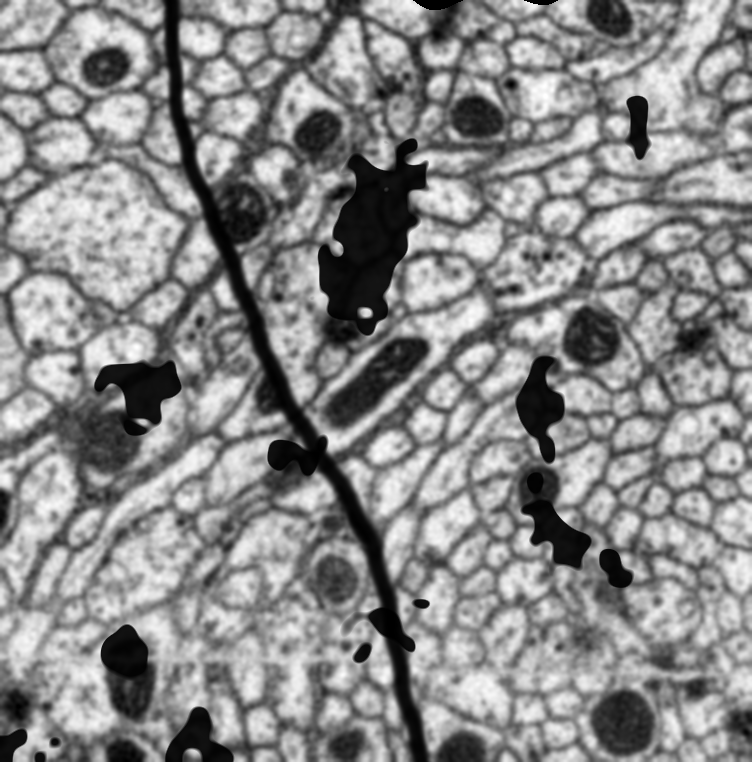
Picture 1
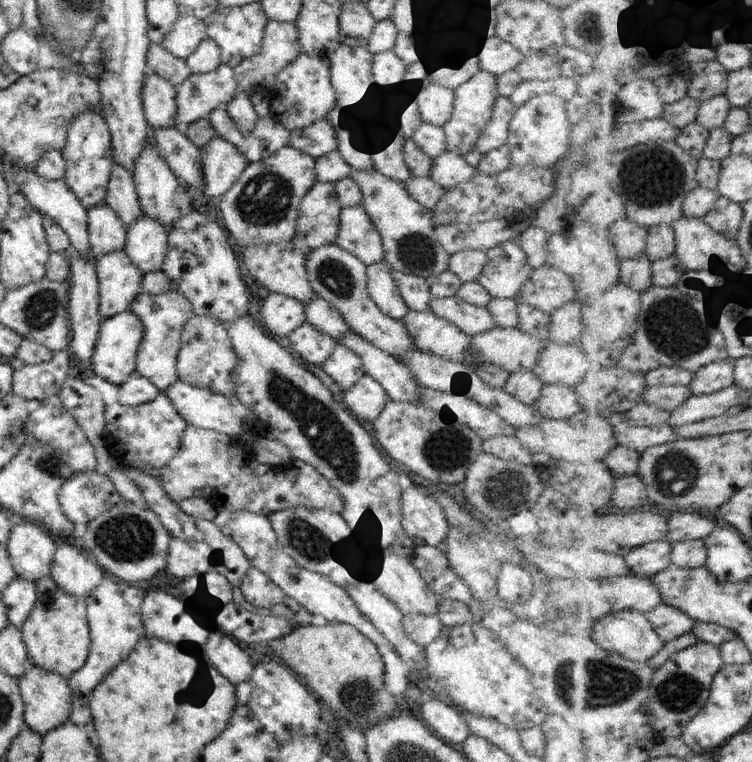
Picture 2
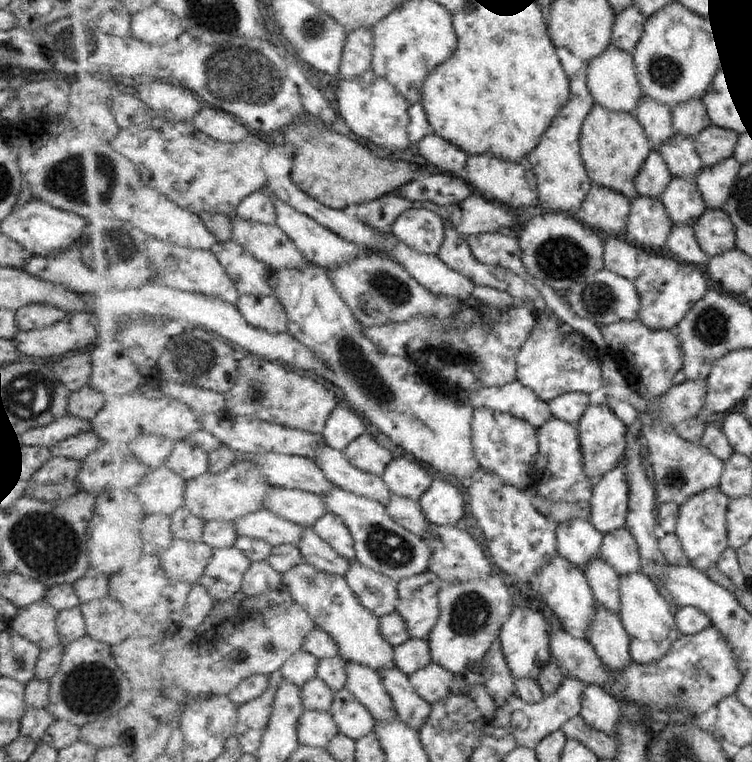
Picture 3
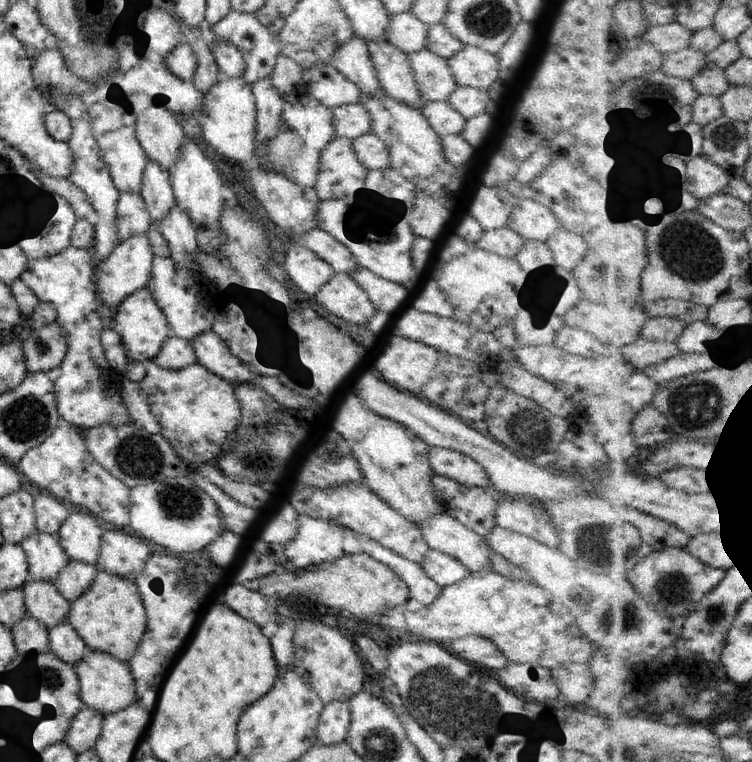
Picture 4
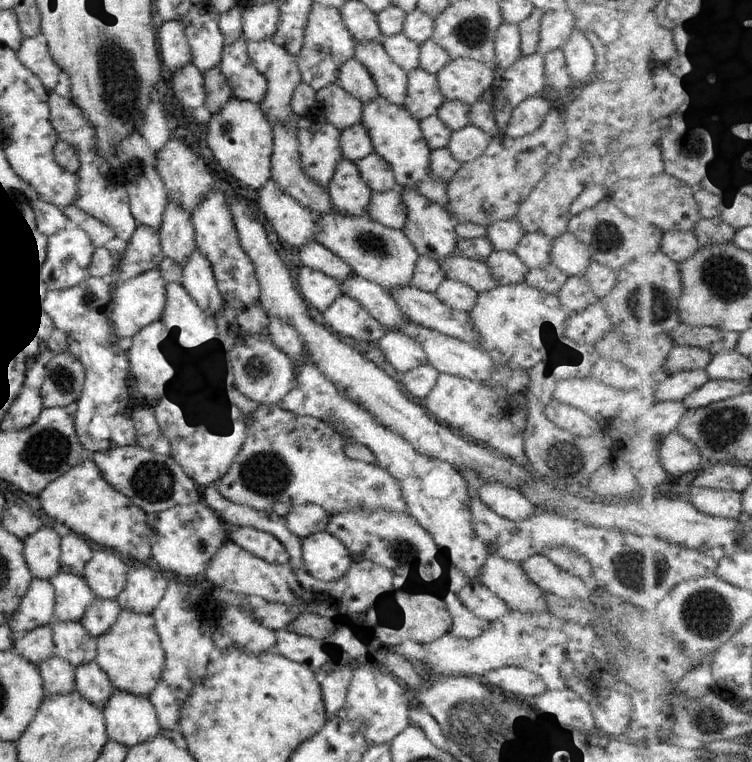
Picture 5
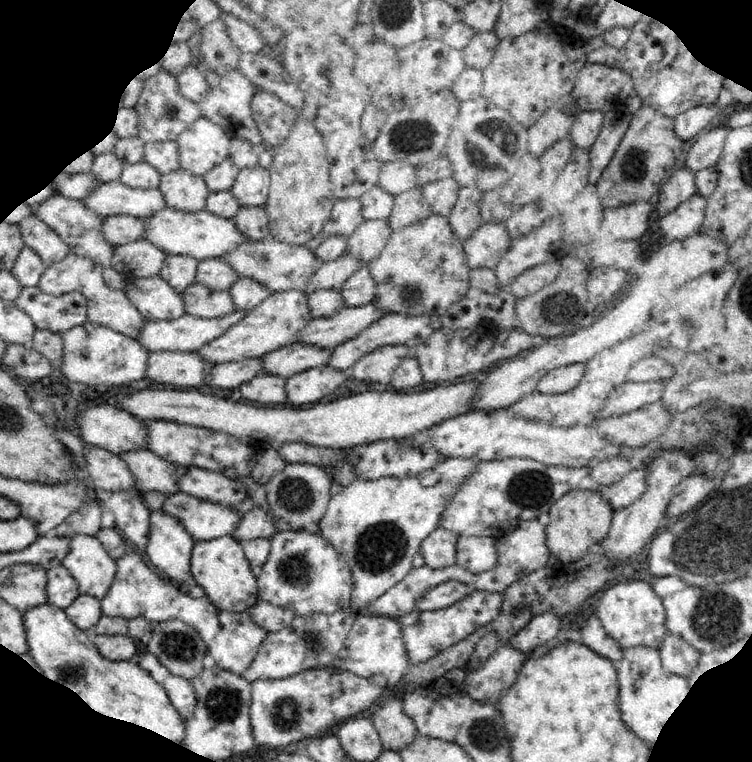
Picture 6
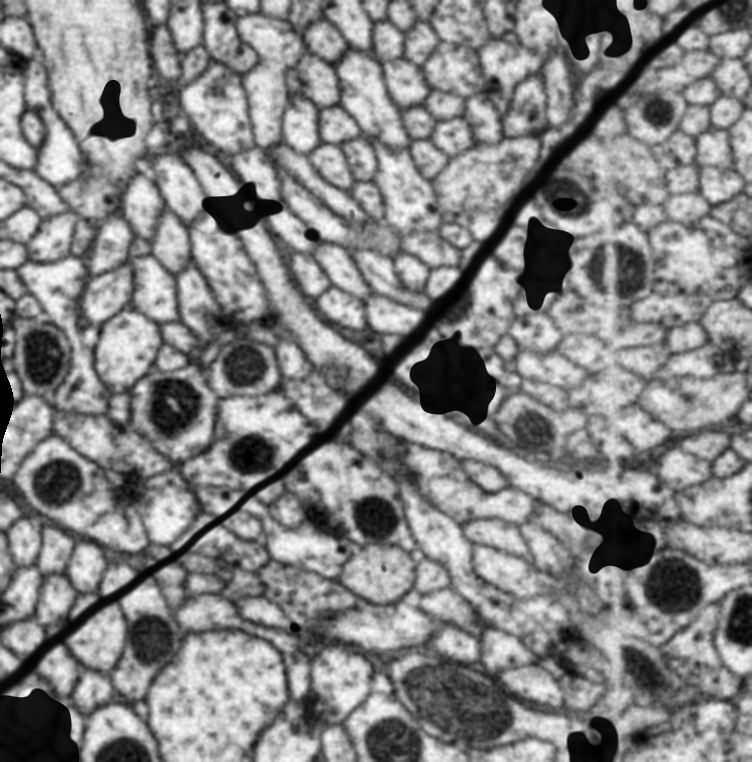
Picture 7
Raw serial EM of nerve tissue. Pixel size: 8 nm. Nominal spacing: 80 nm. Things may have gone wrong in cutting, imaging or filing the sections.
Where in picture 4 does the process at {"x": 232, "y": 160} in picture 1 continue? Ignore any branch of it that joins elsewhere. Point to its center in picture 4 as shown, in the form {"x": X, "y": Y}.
{"x": 122, "y": 554}

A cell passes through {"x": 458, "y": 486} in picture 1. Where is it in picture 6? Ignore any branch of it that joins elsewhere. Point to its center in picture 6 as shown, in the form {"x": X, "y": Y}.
{"x": 276, "y": 323}

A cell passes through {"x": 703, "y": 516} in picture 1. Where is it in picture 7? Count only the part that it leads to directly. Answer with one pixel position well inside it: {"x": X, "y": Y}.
{"x": 454, "y": 70}

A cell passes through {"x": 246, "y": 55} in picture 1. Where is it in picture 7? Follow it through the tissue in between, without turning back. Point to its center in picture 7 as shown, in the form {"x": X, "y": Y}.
{"x": 23, "y": 543}

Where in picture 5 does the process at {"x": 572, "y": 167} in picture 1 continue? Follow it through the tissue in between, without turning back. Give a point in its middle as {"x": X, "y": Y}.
{"x": 143, "y": 254}

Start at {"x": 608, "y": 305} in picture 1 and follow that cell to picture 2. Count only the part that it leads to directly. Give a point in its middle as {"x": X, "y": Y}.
{"x": 221, "y": 164}

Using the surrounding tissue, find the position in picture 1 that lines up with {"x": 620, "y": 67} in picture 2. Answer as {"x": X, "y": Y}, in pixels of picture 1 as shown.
{"x": 735, "y": 686}

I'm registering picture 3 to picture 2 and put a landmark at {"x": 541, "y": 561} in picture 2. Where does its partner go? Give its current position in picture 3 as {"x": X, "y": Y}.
{"x": 146, "y": 294}

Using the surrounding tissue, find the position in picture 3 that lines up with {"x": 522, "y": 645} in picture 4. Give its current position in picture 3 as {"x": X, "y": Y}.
{"x": 179, "y": 138}

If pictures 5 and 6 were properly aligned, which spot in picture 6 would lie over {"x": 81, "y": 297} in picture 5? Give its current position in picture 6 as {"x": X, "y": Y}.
{"x": 124, "y": 579}

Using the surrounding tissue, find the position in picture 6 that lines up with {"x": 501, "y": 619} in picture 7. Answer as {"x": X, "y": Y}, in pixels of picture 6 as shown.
{"x": 686, "y": 453}

